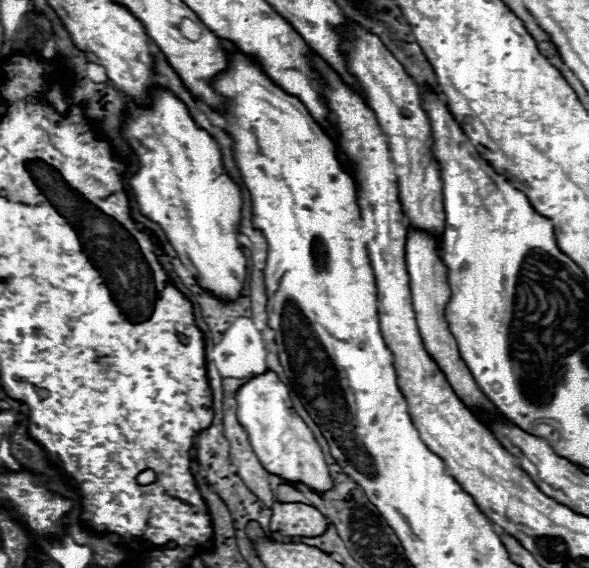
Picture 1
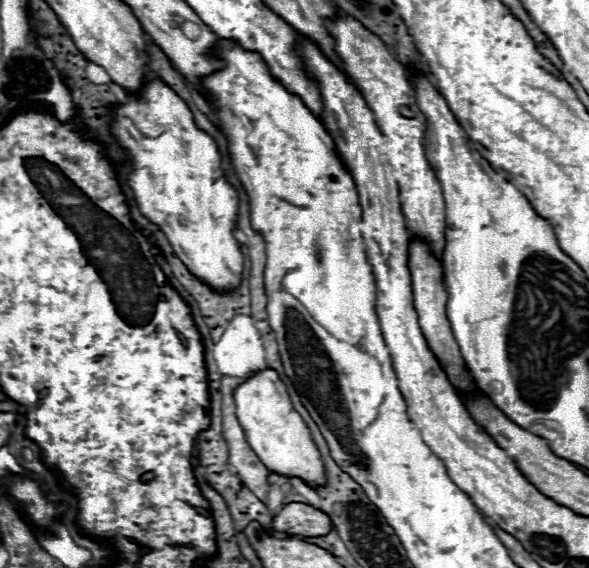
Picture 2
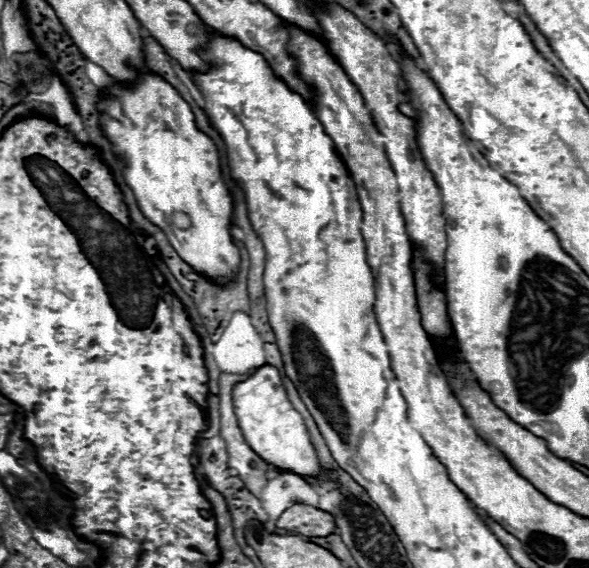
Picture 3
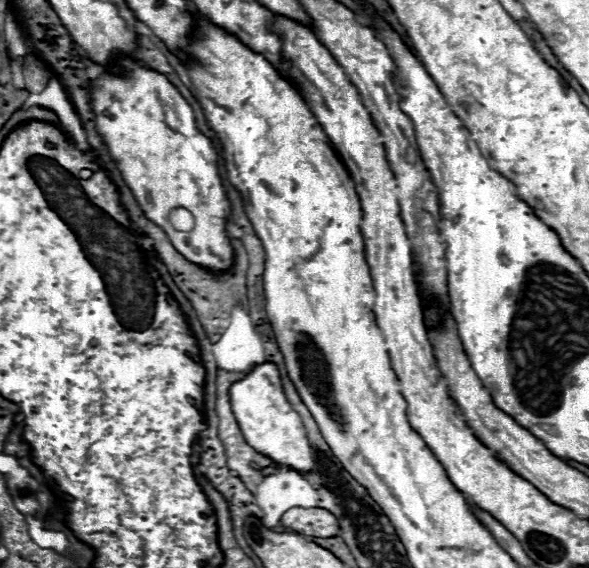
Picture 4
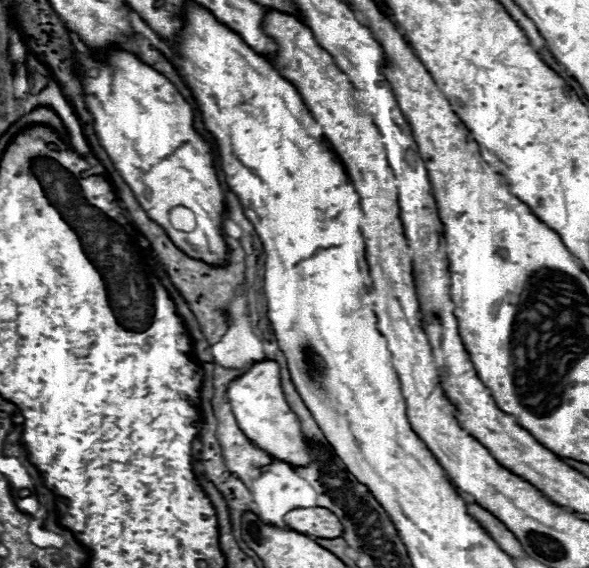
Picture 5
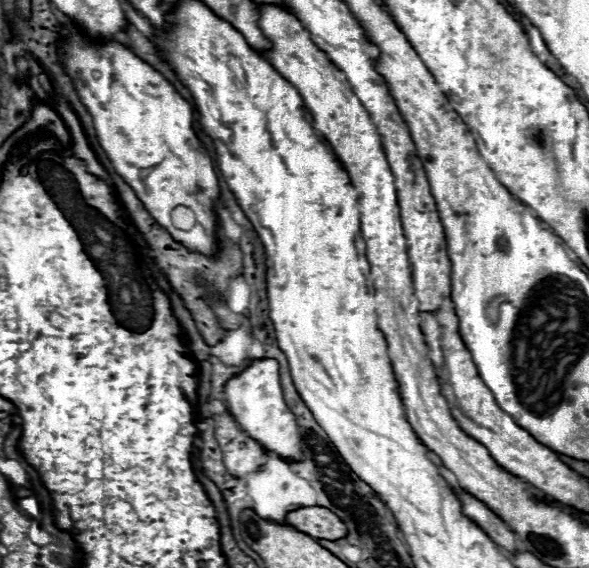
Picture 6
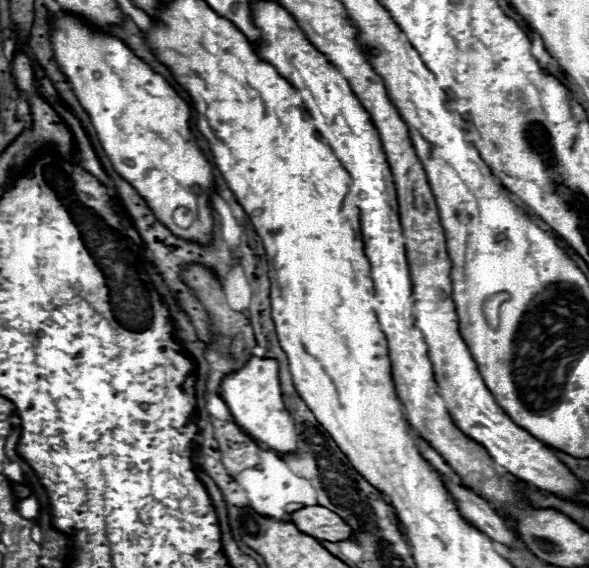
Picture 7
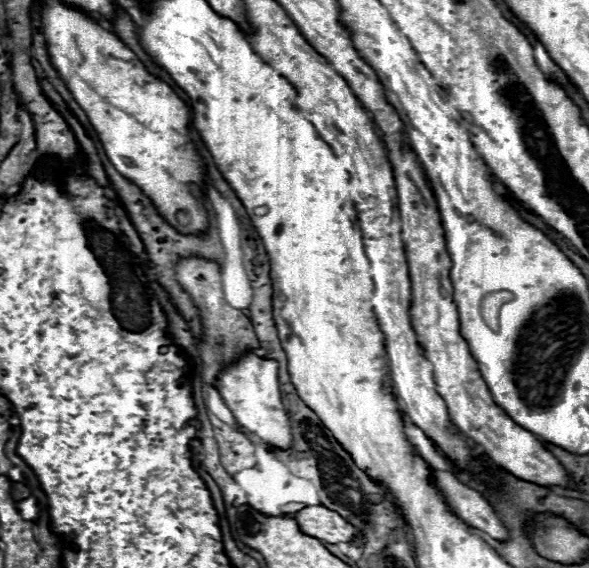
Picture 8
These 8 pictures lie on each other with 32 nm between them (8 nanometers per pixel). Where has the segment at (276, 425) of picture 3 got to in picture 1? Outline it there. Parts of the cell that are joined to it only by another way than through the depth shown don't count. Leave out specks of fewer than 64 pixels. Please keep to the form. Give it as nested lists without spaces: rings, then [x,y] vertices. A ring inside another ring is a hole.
[[[272,370],[248,380],[236,392],[236,402],[238,420],[248,432],[250,446],[270,474],[276,474],[290,484],[302,484],[318,494],[334,488],[320,444],[316,442],[312,430],[296,414],[288,388],[278,380]]]

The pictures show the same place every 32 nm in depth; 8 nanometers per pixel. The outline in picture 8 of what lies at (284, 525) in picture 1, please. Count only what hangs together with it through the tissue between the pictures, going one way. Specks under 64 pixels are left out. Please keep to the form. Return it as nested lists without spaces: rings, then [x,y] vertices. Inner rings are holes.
[[[306,506],[294,514],[298,528],[322,542],[338,544],[338,542],[352,542],[356,536],[354,526],[344,522],[340,514],[324,508],[324,506]]]

